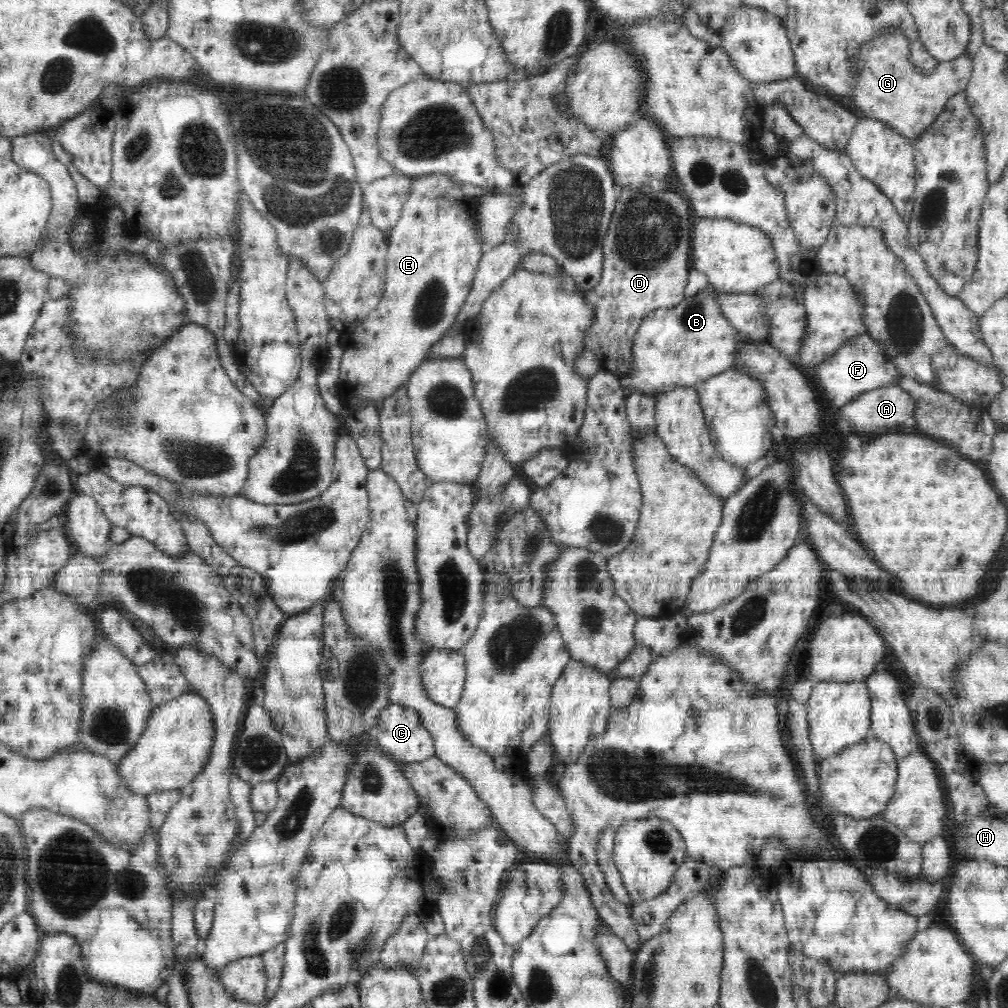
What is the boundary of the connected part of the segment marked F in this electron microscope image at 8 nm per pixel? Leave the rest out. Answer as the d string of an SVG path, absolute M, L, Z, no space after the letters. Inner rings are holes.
M868 333L858 334L848 340L830 358L818 364L814 372L820 381L818 386L822 386L822 394L824 398L828 398L832 408L840 408L860 394L895 385L902 378L893 360L884 353L884 347Z

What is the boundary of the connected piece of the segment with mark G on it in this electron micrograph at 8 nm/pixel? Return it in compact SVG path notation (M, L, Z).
M900 32L876 34L869 42L864 42L856 52L856 84L851 96L856 108L866 117L875 118L896 129L902 136L916 139L930 129L932 122L944 112L948 99L962 93L972 74L972 54L966 52L949 61L939 62L932 74L924 74L909 59L908 39Z

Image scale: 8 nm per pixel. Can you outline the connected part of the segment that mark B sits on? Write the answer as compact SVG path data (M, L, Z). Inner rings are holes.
M708 284L702 291L691 297L686 297L680 304L652 311L641 322L638 332L634 334L632 355L633 368L626 377L620 378L624 390L632 390L633 394L655 395L674 388L696 388L696 383L706 381L718 373L732 368L736 356L738 342L745 342L740 331L732 327L732 323L722 315L720 305L716 301L718 291Z

